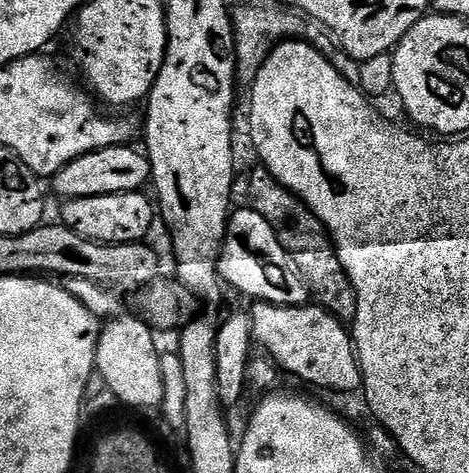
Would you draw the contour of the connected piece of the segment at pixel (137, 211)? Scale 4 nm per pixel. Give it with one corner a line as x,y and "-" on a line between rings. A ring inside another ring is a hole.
120,192
114,195
73,197
63,202
61,224
72,229
75,234
92,242
124,243
144,241
151,231
152,224
157,224
158,209
147,192

